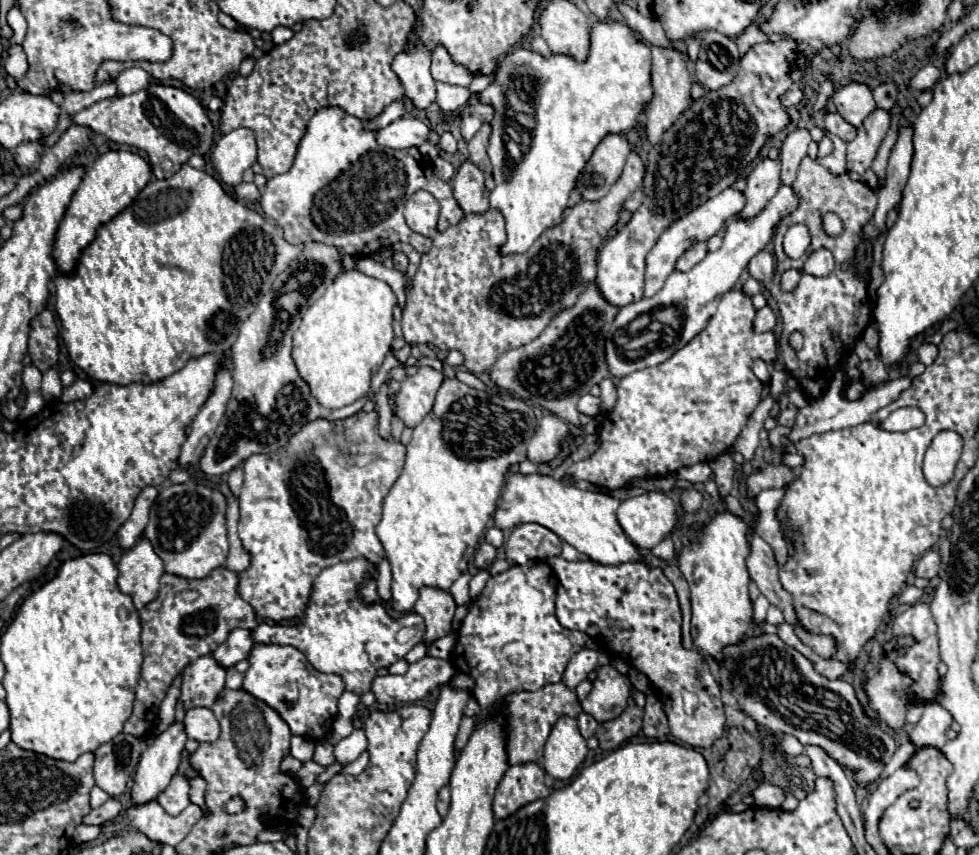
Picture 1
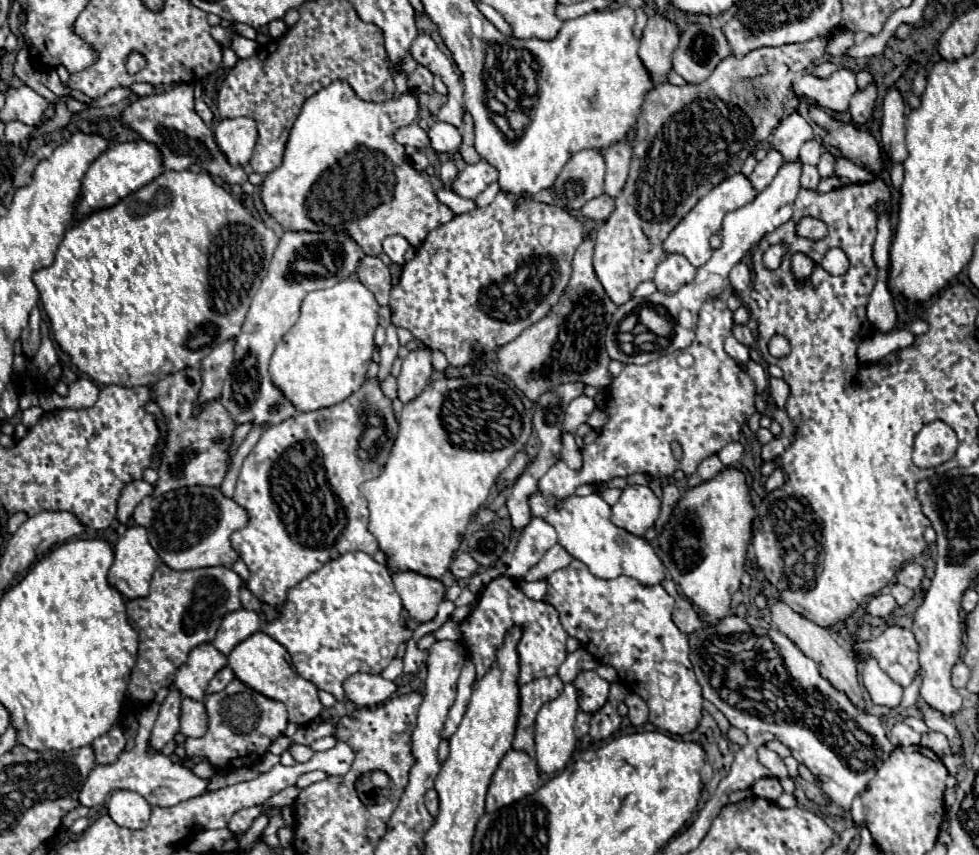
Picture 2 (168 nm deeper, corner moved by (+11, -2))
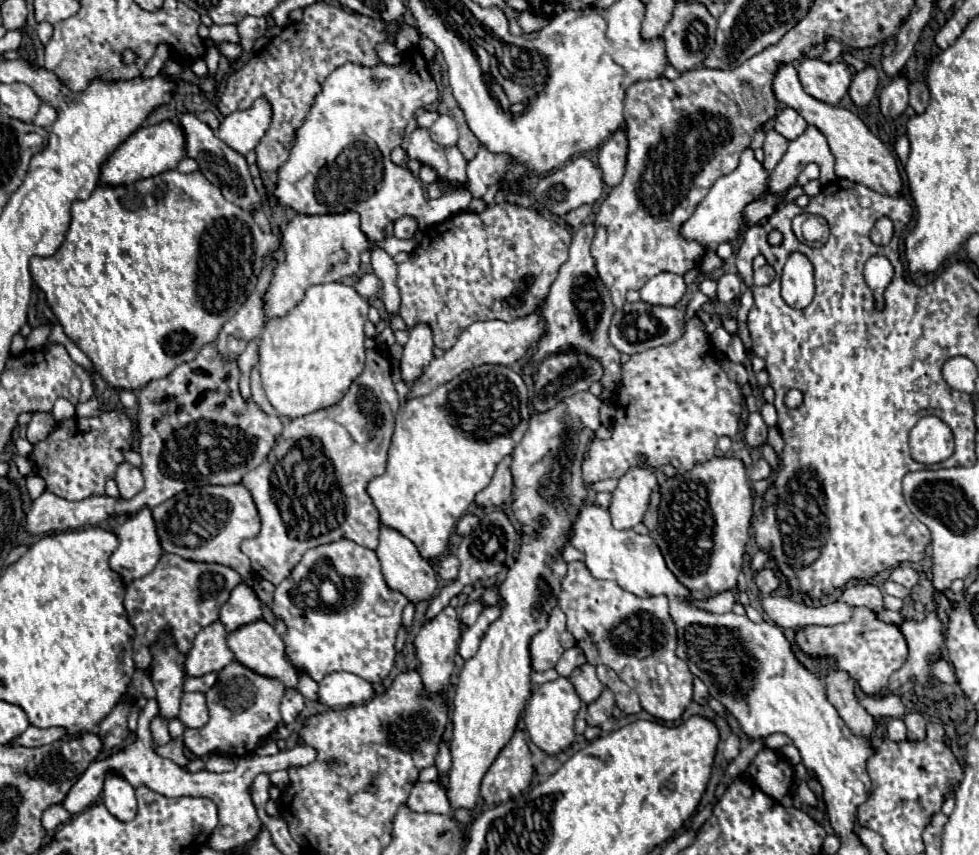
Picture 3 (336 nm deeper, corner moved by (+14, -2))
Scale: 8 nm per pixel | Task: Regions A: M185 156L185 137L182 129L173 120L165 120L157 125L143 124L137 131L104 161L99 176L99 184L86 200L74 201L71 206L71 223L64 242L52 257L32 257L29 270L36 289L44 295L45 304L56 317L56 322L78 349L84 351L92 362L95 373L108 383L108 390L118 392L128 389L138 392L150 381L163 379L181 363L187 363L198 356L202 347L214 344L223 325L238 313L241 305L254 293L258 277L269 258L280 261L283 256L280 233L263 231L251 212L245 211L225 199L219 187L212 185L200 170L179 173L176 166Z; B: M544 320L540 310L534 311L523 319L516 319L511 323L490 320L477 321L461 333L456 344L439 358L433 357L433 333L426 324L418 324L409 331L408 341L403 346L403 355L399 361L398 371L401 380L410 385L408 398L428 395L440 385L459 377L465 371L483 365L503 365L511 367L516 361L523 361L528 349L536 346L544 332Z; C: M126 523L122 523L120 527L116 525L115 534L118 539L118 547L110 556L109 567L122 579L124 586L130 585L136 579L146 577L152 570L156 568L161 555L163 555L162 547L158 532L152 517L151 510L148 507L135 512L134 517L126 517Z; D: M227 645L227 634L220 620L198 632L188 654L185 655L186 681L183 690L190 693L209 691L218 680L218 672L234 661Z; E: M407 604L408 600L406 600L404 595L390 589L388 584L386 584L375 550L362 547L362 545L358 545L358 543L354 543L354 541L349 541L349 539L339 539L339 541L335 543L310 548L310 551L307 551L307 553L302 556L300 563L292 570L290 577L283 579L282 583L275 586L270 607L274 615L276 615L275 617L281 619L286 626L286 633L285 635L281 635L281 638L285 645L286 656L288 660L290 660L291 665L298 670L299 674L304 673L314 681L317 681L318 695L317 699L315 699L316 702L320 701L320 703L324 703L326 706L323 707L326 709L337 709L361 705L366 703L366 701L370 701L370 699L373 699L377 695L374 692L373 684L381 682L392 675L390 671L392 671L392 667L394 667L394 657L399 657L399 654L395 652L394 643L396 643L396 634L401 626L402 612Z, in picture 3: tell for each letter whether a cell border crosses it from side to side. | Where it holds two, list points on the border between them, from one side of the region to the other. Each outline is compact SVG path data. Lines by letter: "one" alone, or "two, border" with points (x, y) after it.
A: two, border (175, 169), (140, 178), (130, 184), (99, 184)
B: two, border (434, 358), (425, 367), (421, 375), (410, 385)
C: one
D: two, border (217, 672), (212, 671), (187, 678)
E: two, border (318, 683), (330, 672), (337, 671), (353, 672), (373, 683)

